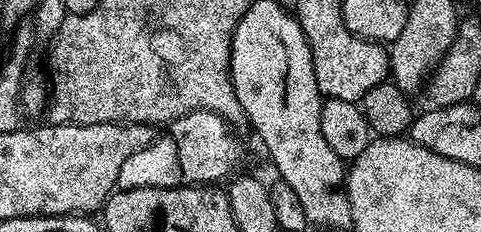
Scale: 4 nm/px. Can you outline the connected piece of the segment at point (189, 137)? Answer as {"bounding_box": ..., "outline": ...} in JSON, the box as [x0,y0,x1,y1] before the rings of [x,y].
{"bounding_box":[169,112,243,186],"outline":[[[190,112],[170,121],[169,135],[176,143],[181,174],[188,185],[215,186],[236,171],[234,168],[243,160],[243,144],[227,128],[228,121],[215,112]]]}

